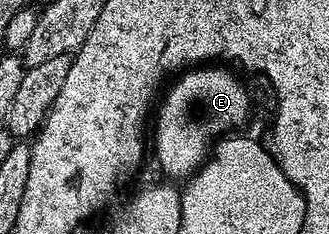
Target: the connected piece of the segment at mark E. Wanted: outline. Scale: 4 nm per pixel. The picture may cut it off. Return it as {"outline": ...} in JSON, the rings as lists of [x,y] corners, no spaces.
{"outline":[[[202,65],[197,69],[187,69],[181,72],[165,88],[164,94],[157,104],[156,118],[152,123],[152,131],[154,127],[154,151],[158,154],[158,163],[162,166],[163,173],[171,175],[174,179],[182,181],[192,176],[207,158],[208,148],[211,146],[212,140],[223,133],[233,132],[235,130],[233,127],[240,126],[250,115],[250,95],[246,92],[245,85],[232,72],[221,71],[218,67],[221,66]]]}

